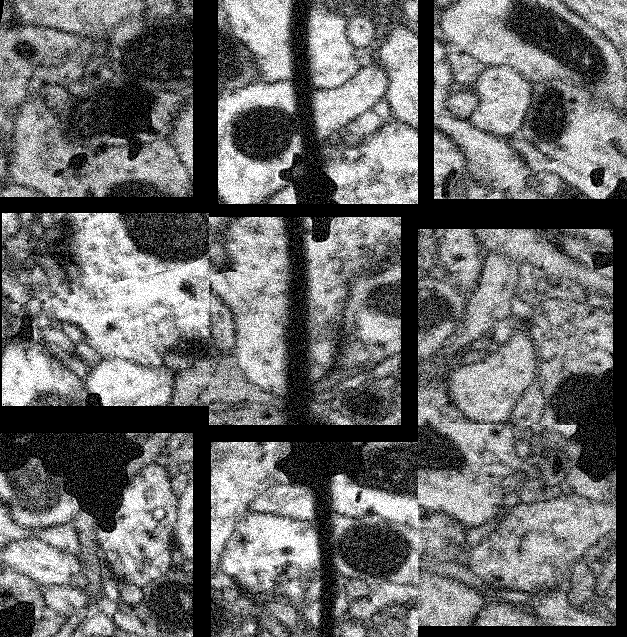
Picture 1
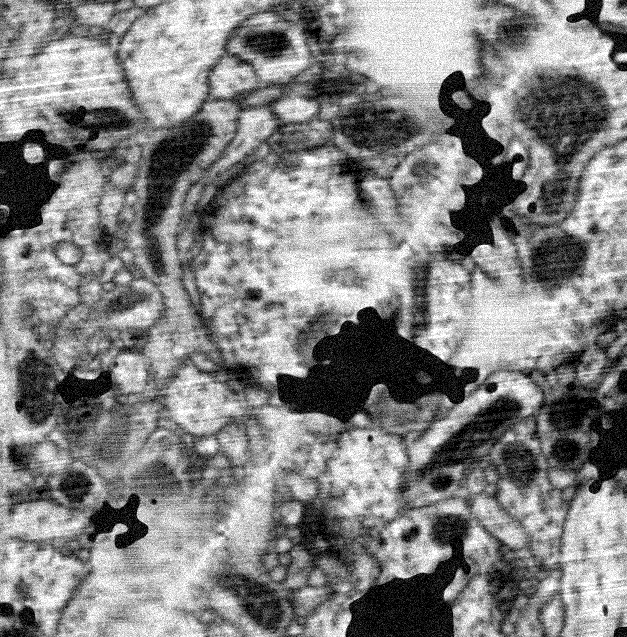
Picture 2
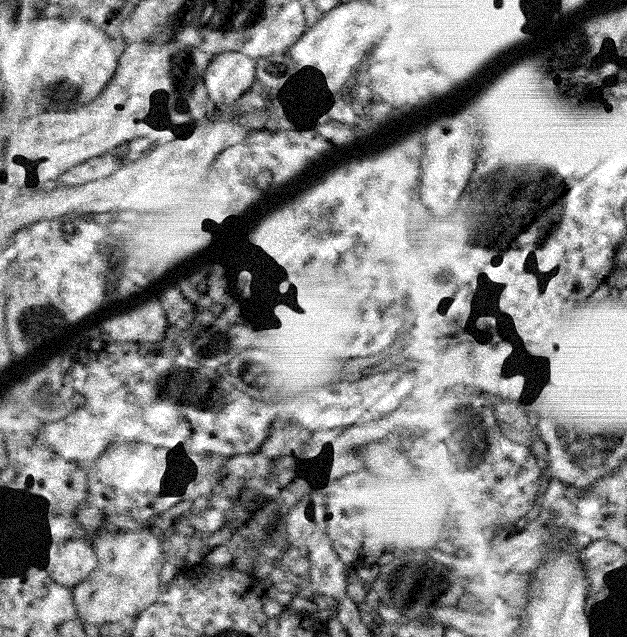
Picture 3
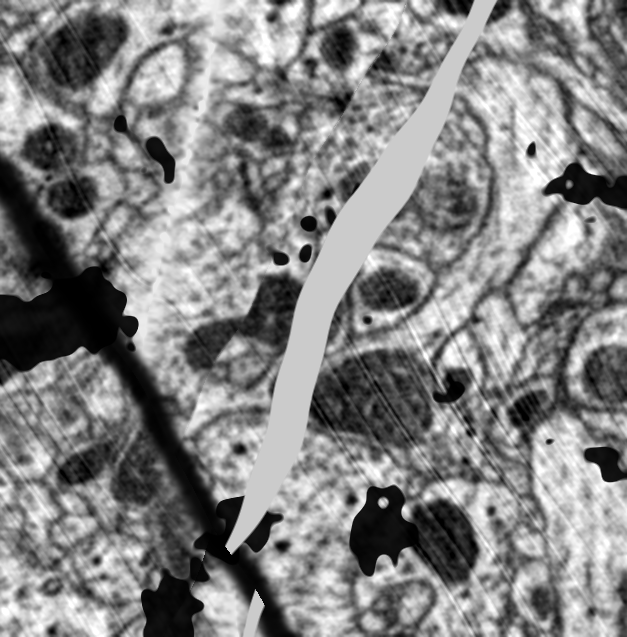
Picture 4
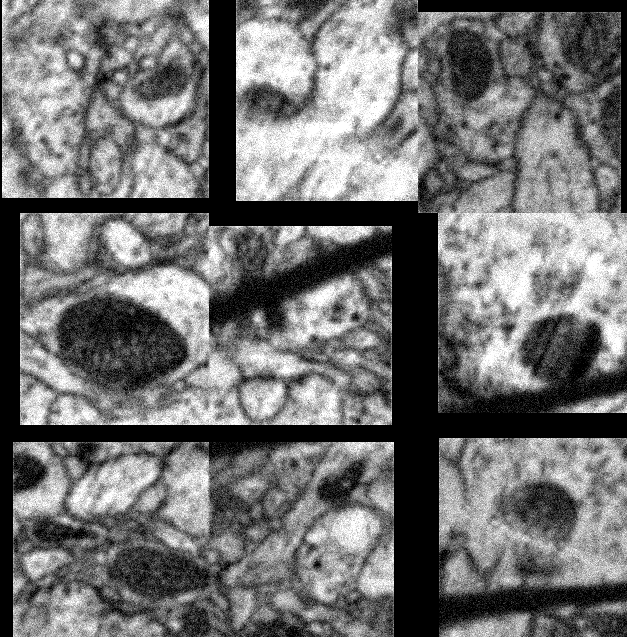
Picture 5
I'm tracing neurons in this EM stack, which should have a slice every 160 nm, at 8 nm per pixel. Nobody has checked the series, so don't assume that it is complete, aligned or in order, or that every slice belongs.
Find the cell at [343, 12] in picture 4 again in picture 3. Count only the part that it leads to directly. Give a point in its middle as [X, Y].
[330, 52]

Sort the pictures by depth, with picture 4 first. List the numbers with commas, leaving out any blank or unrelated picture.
4, 2, 5, 3, 1

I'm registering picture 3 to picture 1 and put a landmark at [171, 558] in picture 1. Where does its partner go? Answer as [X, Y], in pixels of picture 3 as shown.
[444, 539]

